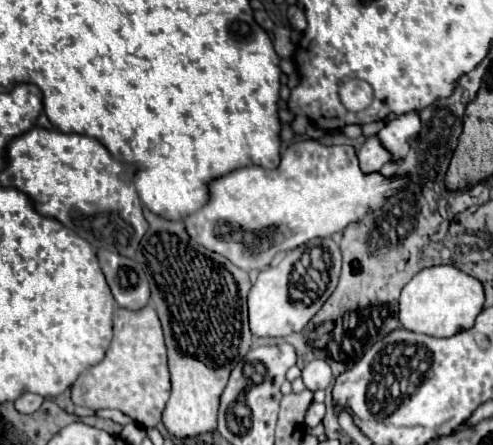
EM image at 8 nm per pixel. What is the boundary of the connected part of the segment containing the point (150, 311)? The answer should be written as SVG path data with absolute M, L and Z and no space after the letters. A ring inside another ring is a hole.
M151 305L141 311L115 309L113 341L101 363L85 369L71 385L71 401L75 405L97 409L119 409L143 429L155 427L161 421L163 407L169 399L171 381L167 371L167 351L159 317Z

